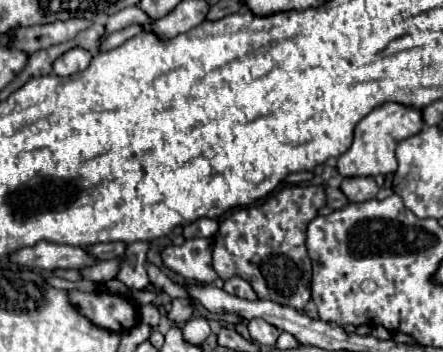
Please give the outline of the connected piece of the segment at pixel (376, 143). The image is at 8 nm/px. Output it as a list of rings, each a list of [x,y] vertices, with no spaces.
[[[385,102],[377,106],[369,116],[365,116],[355,128],[353,146],[339,156],[337,170],[341,176],[377,176],[377,174],[393,174],[397,168],[395,160],[395,144],[413,136],[423,128],[423,114],[421,110],[409,108],[399,102]]]

